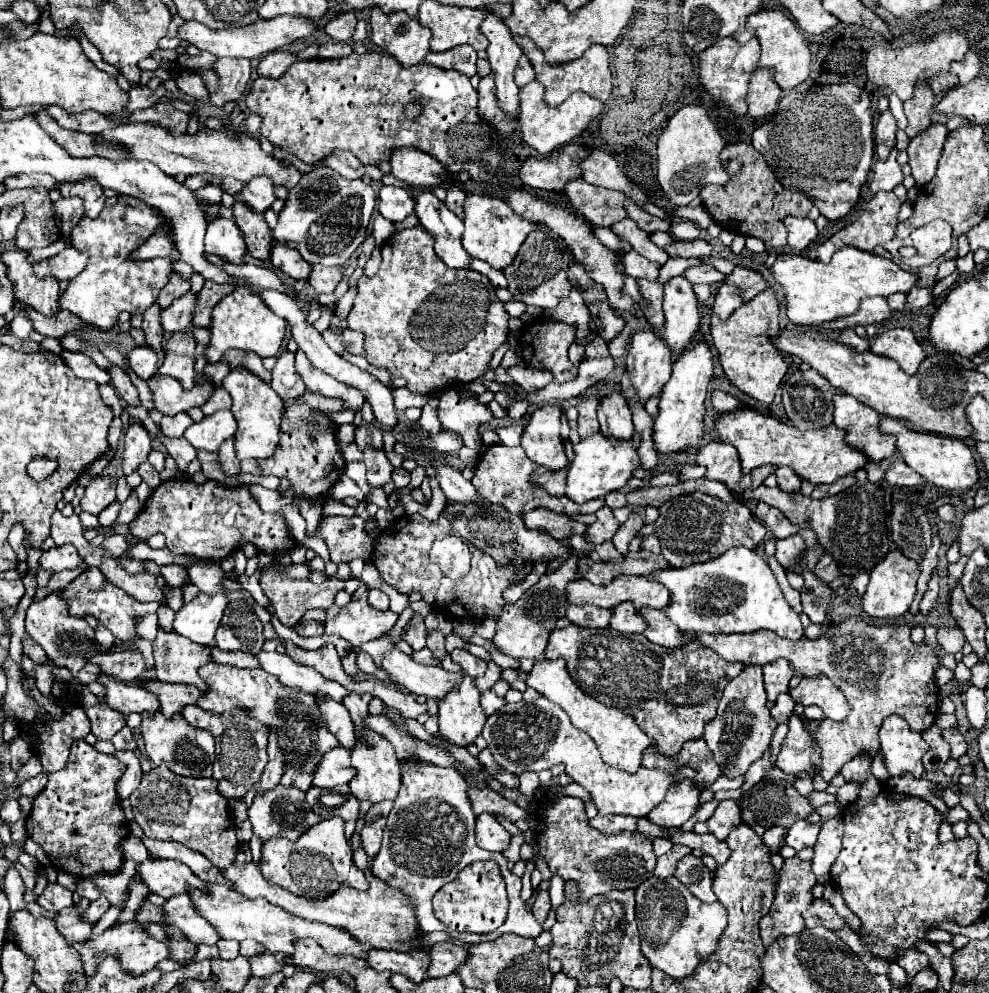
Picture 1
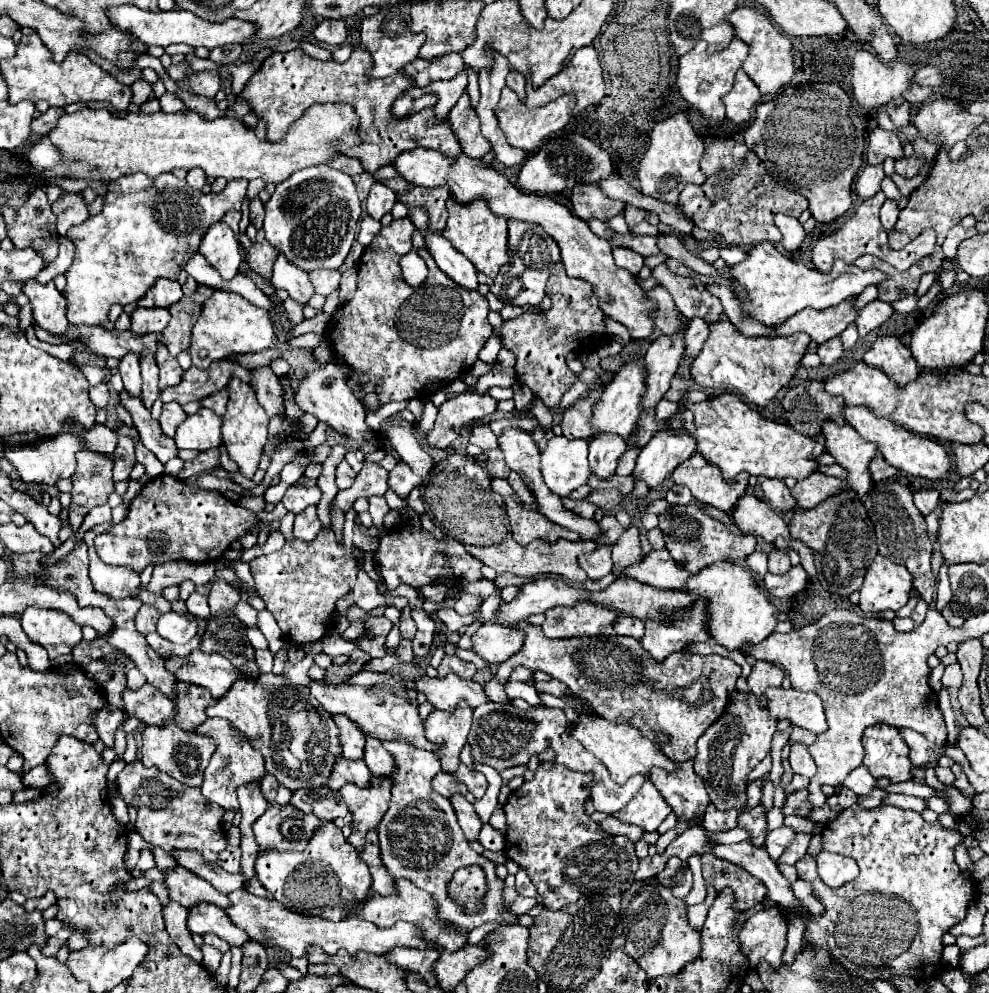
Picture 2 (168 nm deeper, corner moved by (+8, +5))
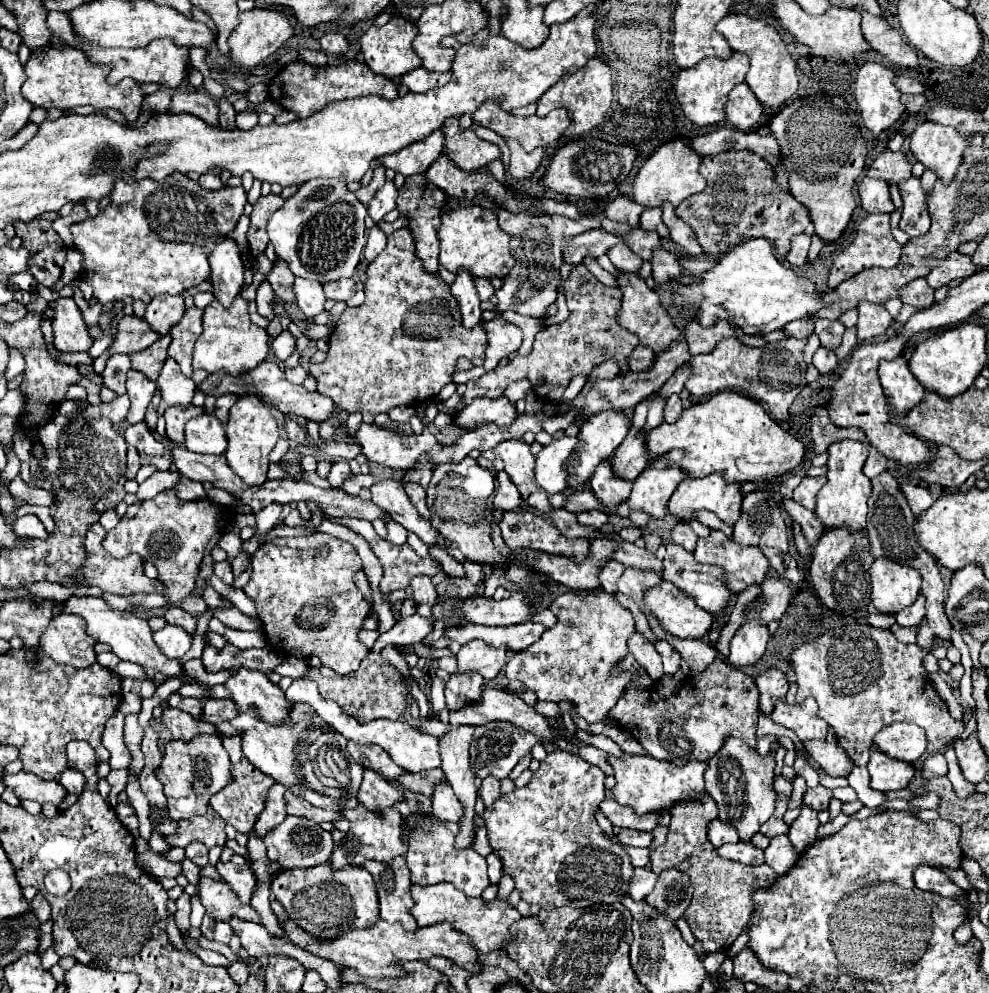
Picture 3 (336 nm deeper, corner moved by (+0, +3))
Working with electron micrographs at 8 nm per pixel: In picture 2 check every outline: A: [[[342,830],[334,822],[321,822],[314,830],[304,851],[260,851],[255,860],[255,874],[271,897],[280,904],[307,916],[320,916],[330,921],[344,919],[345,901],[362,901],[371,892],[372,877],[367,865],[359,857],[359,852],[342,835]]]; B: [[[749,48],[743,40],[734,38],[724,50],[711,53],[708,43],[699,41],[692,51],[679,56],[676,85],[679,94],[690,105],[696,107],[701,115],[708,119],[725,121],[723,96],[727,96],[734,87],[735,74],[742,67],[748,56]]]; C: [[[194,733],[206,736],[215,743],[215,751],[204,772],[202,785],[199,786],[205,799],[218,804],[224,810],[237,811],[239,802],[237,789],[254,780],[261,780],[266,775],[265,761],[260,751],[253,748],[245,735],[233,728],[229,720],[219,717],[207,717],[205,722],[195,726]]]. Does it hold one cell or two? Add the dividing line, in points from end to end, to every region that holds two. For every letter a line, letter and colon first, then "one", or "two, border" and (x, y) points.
A: one
B: one
C: one

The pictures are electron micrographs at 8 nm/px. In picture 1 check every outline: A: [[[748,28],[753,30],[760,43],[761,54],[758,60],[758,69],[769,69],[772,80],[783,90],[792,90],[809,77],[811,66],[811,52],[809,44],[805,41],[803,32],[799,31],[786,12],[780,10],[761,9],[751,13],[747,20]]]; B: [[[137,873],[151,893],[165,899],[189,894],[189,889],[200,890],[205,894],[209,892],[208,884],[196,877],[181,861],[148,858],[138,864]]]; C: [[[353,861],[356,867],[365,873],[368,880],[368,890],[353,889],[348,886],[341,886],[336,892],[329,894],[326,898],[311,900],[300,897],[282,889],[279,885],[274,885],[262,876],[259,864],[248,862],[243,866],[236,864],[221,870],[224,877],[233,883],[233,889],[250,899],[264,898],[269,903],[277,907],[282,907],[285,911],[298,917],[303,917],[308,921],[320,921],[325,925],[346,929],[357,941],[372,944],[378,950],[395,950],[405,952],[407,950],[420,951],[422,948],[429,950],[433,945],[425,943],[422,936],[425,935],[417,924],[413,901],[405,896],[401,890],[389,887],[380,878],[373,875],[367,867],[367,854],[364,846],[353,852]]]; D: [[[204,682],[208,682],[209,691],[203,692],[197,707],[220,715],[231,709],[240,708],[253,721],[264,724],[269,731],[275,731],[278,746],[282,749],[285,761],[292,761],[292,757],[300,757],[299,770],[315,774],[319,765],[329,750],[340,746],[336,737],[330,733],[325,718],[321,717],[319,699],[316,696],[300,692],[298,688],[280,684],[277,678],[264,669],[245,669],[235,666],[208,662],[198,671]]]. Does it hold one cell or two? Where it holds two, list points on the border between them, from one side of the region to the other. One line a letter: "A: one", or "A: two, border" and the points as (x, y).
A: one
B: one
C: one
D: one

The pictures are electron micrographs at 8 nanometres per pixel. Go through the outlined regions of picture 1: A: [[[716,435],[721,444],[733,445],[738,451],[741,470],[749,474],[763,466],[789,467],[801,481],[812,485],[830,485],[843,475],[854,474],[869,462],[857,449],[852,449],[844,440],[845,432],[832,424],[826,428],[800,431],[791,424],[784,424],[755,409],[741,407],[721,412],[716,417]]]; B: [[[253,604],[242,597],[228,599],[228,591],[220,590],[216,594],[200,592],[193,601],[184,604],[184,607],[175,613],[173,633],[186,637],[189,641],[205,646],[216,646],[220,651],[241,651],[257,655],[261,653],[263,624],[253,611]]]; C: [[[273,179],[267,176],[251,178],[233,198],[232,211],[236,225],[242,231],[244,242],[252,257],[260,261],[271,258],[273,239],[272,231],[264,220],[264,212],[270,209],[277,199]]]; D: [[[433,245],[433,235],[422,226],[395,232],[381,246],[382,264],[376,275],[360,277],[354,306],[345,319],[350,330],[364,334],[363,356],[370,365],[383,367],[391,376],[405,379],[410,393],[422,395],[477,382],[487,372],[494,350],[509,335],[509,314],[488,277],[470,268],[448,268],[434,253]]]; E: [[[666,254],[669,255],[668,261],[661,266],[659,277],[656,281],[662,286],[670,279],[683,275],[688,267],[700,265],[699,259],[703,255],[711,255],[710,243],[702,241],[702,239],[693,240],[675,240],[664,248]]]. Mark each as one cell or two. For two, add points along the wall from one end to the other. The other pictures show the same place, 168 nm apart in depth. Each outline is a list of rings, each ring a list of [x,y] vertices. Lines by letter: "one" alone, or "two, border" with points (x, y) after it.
A: one
B: two, border (229, 600), (221, 616), (218, 628), (214, 633), (214, 644)
C: two, border (235, 202), (239, 201), (255, 212), (262, 214)
D: one
E: two, border (669, 257), (692, 256), (696, 258)

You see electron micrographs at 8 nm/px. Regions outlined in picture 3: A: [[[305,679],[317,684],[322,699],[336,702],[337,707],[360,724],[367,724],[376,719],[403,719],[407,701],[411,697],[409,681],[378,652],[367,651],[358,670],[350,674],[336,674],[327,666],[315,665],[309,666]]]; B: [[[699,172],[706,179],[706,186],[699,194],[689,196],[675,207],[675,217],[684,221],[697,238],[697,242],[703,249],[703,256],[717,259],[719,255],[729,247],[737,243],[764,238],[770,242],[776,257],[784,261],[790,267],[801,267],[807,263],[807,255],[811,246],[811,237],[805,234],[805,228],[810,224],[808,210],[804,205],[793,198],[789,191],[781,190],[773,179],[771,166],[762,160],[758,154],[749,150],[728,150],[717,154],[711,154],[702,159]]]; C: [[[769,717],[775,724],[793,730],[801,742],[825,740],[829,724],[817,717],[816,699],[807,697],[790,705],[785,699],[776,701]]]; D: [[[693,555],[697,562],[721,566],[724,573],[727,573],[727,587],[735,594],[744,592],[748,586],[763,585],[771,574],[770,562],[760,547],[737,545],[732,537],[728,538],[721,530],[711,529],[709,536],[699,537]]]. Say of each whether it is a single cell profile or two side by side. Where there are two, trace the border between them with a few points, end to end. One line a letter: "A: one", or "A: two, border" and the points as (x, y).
A: one
B: two, border (803, 233), (797, 233), (790, 240), (790, 246), (784, 260)
C: one
D: one

